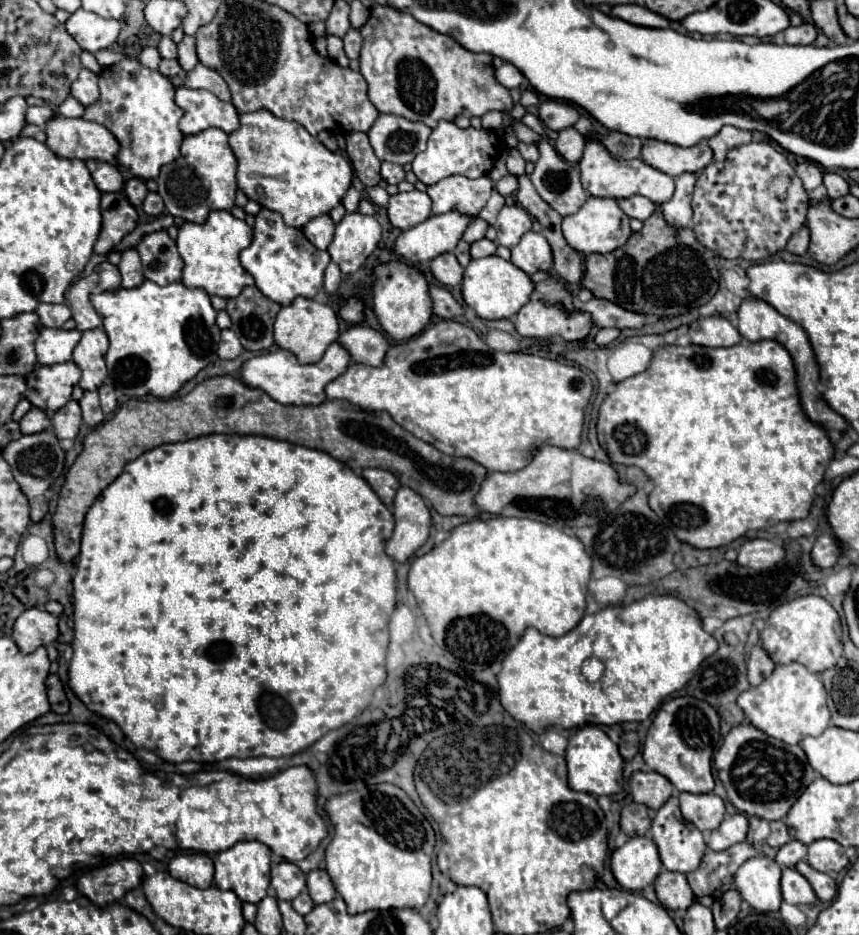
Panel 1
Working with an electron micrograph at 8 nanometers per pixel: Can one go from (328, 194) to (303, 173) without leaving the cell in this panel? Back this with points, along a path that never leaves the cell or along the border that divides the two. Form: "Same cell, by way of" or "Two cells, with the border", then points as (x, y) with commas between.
Same cell, by way of (315, 182)

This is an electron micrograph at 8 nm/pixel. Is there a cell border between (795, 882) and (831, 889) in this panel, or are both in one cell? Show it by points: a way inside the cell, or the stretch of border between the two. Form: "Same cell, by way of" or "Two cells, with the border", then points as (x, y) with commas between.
Two cells, with the border (795, 868), (809, 881), (813, 891), (815, 891), (815, 895)

